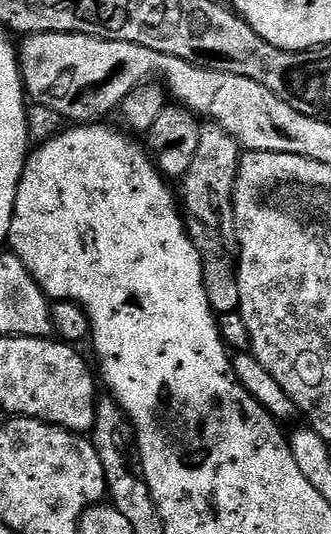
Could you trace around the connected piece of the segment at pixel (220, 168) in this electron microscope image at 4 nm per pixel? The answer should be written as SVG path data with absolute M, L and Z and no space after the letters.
M212 122L206 123L201 129L199 134L199 150L195 150L195 162L191 162L191 170L187 170L187 174L183 177L183 184L185 184L185 200L183 196L183 204L187 209L189 207L189 212L198 220L201 224L227 224L227 226L233 224L233 191L235 190L235 178L237 177L237 172L241 168L241 157L243 155L243 149L237 140L231 134L227 134L227 130L223 130L218 124Z

